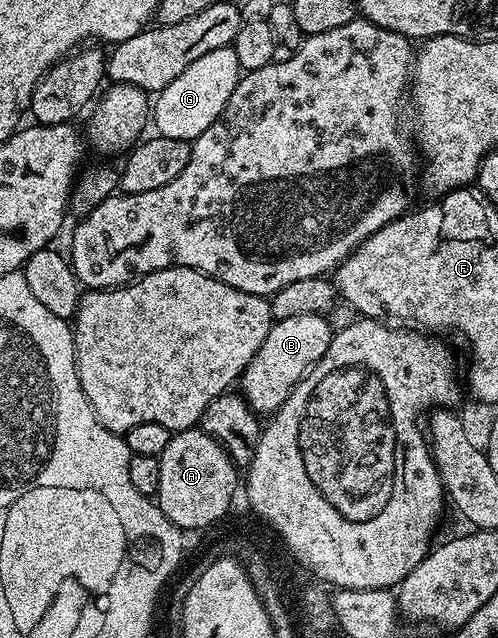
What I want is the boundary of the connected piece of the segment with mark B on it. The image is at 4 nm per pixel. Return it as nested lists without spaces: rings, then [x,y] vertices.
[[[326,314],[274,320],[265,341],[261,341],[261,349],[253,353],[253,361],[249,361],[237,380],[238,390],[246,399],[248,407],[263,417],[275,412],[287,400],[289,393],[293,393],[303,376],[313,369],[313,365],[325,357],[332,334],[332,320]]]

